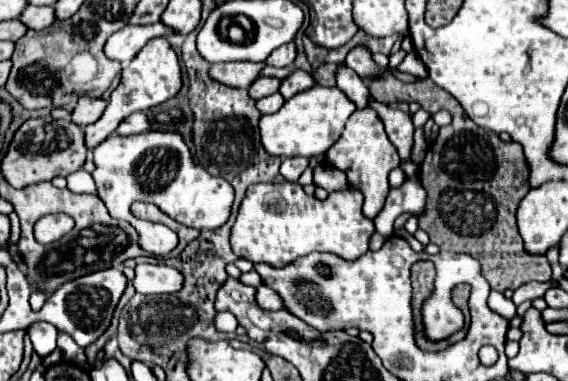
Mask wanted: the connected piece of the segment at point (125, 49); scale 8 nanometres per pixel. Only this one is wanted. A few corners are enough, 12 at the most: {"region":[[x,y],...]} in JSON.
{"region":[[160,21],[126,25],[108,37],[104,55],[128,63],[154,37],[174,35]]}

